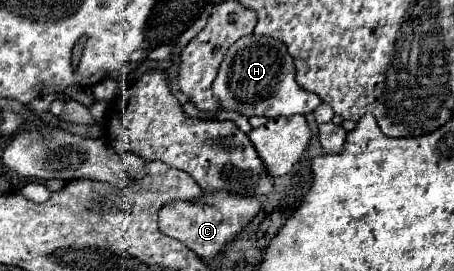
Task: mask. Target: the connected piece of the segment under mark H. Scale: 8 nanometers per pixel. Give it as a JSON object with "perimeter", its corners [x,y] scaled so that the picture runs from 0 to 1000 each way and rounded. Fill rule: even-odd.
{"perimeter":[[[546,125],[529,155],[511,162],[485,236],[480,280],[467,310],[467,347],[489,384],[489,406],[524,413],[542,435],[551,428],[648,428],[692,413],[709,369],[687,339],[674,339],[652,303],[648,214],[634,199],[630,162],[595,133]],[[537,155],[537,162],[533,162]]]}

